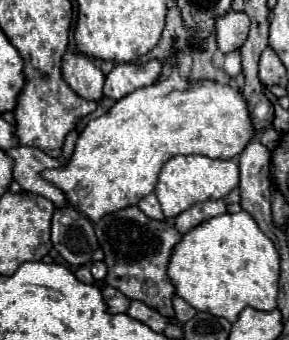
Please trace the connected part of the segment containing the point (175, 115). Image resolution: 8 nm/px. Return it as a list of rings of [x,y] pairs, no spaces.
[[[176,66],[172,67],[170,78],[162,80],[160,84],[152,84],[152,86],[146,86],[146,88],[138,88],[134,90],[132,94],[124,96],[122,100],[118,100],[104,116],[96,118],[96,120],[90,120],[88,126],[84,128],[84,132],[80,134],[78,142],[76,142],[76,148],[74,148],[74,154],[72,158],[62,166],[62,168],[56,168],[56,170],[46,170],[42,176],[46,180],[50,180],[52,184],[56,184],[68,198],[70,204],[74,204],[82,214],[86,214],[92,222],[98,222],[106,212],[116,212],[116,210],[122,210],[126,206],[134,206],[142,200],[142,196],[148,196],[150,192],[154,192],[156,188],[156,182],[158,182],[158,174],[162,170],[162,166],[178,156],[178,154],[202,154],[202,156],[208,156],[208,158],[218,158],[218,160],[232,160],[234,156],[238,156],[246,146],[248,142],[254,138],[254,124],[250,124],[250,110],[246,108],[246,98],[242,96],[242,92],[238,88],[232,88],[228,84],[218,84],[218,82],[212,82],[212,80],[198,80],[198,82],[190,82],[190,80],[182,80],[180,74],[176,72]]]

